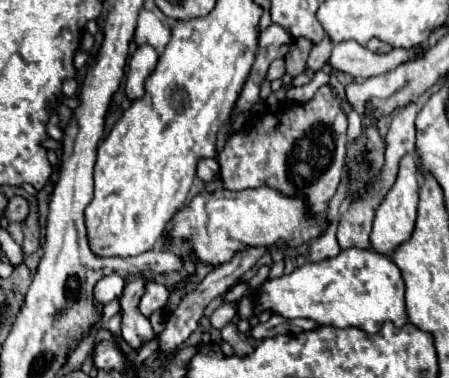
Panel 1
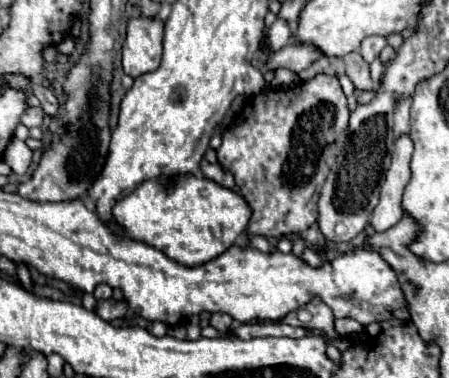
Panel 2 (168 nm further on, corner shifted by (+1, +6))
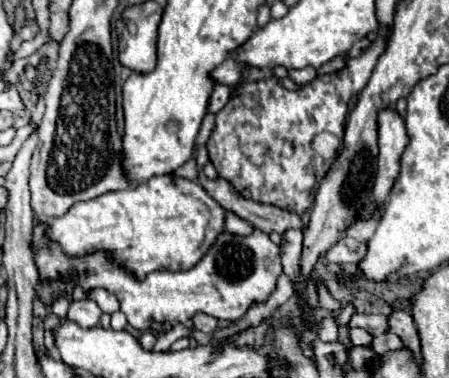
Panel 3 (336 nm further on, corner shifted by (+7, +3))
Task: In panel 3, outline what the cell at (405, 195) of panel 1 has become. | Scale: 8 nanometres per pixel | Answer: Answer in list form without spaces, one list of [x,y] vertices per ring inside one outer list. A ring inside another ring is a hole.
[[[382,108],[378,112],[378,170],[376,170],[376,182],[374,182],[374,196],[378,202],[378,212],[374,212],[374,218],[380,218],[384,198],[388,196],[390,188],[394,186],[398,172],[400,172],[400,156],[408,144],[408,134],[404,120],[394,108]]]

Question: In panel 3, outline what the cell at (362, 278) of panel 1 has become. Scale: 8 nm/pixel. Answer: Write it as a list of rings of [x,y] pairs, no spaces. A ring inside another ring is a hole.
[[[36,224],[32,246],[36,254],[36,266],[42,280],[62,278],[74,282],[84,290],[106,288],[116,294],[120,310],[126,314],[128,324],[140,332],[168,332],[178,322],[186,322],[196,312],[204,312],[218,320],[238,320],[254,302],[264,302],[276,288],[276,280],[282,274],[278,246],[266,232],[254,228],[250,236],[236,236],[222,232],[202,260],[186,272],[158,270],[148,274],[142,282],[132,278],[124,268],[114,264],[104,252],[94,252],[84,258],[68,258],[56,242],[44,236],[46,226]]]

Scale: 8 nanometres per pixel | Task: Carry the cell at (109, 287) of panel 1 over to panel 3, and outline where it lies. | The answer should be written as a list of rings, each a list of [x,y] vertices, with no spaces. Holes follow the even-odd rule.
[[[94,288],[94,290],[90,290],[90,298],[92,298],[104,312],[108,312],[108,314],[120,310],[118,298],[116,298],[112,292],[108,292],[106,288]]]

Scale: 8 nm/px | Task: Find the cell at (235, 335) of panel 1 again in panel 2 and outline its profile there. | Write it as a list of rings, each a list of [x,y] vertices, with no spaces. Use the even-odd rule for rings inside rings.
[[[214,313],[214,315],[210,317],[210,325],[212,325],[214,329],[218,329],[220,333],[228,333],[228,331],[230,331],[230,325],[232,325],[232,317],[226,315],[226,313]]]

